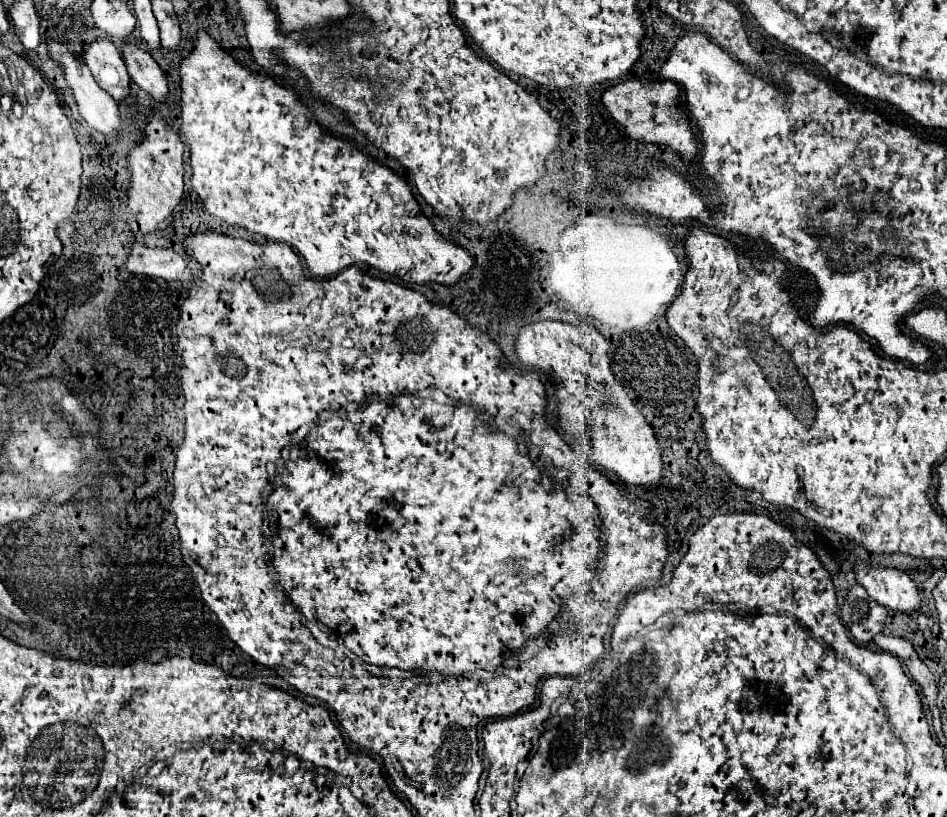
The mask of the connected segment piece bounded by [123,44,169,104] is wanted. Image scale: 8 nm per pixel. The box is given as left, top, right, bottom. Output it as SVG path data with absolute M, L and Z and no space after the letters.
M125 44L123 46L123 60L127 64L127 72L131 80L143 88L153 102L165 104L169 96L169 84L165 74L161 72L159 64L151 58L151 54L137 44Z

